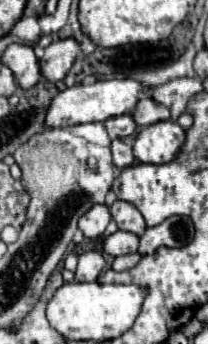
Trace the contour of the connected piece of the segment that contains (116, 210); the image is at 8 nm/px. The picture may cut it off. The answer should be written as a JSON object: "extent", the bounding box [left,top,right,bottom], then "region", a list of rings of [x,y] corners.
{"extent":[110,199,146,237],"region":[[[118,199],[110,207],[110,213],[112,213],[112,219],[116,221],[116,225],[118,225],[120,231],[130,231],[130,233],[134,233],[138,237],[146,231],[144,217],[142,217],[142,213],[132,203]]]}

